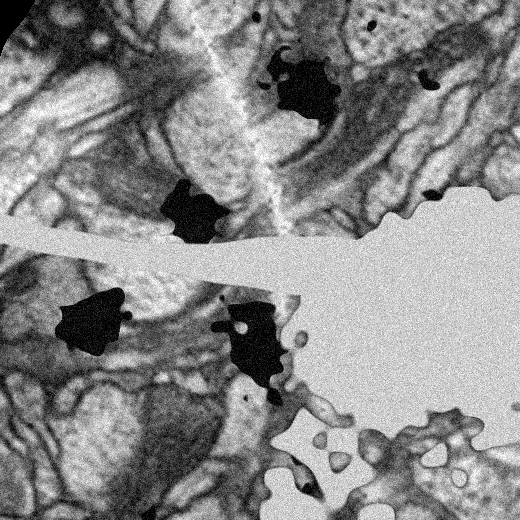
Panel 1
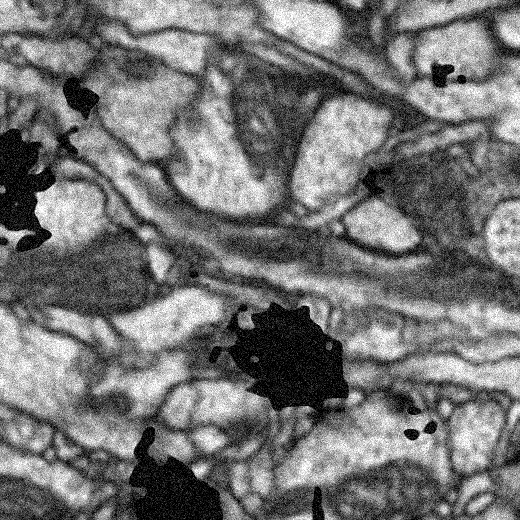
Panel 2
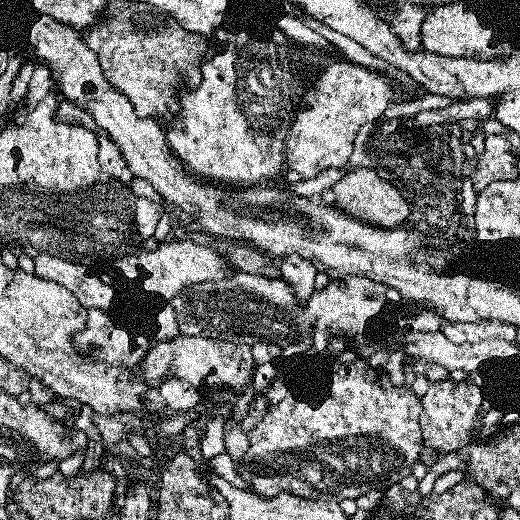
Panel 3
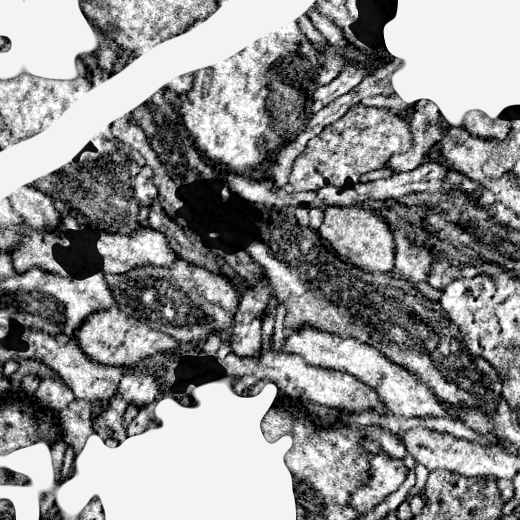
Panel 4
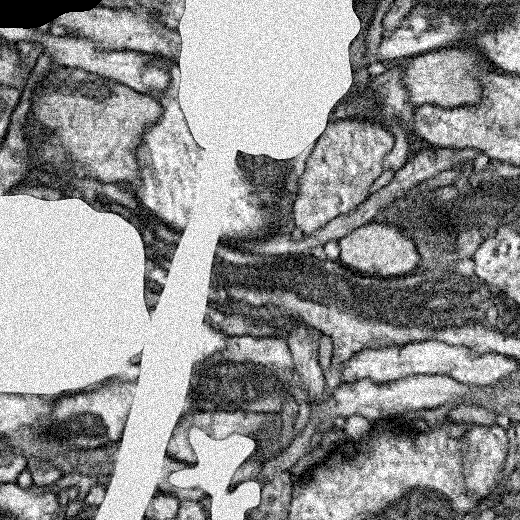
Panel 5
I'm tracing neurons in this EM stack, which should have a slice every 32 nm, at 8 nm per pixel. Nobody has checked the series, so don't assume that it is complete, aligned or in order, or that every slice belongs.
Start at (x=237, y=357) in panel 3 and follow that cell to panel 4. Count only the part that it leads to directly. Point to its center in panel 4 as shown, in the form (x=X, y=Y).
(x=112, y=338)

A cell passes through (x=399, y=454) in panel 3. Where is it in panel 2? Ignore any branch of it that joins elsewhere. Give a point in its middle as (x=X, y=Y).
(x=365, y=469)

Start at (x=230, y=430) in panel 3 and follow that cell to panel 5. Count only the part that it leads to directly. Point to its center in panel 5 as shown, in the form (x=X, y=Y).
(x=272, y=501)

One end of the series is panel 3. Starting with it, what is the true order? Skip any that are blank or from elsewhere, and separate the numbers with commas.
3, 2, 1, 5, 4

